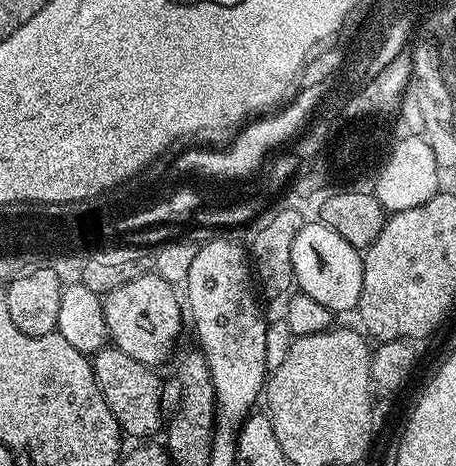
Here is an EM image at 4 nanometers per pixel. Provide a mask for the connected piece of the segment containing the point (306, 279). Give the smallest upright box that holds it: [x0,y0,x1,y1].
[292,223,363,314]

